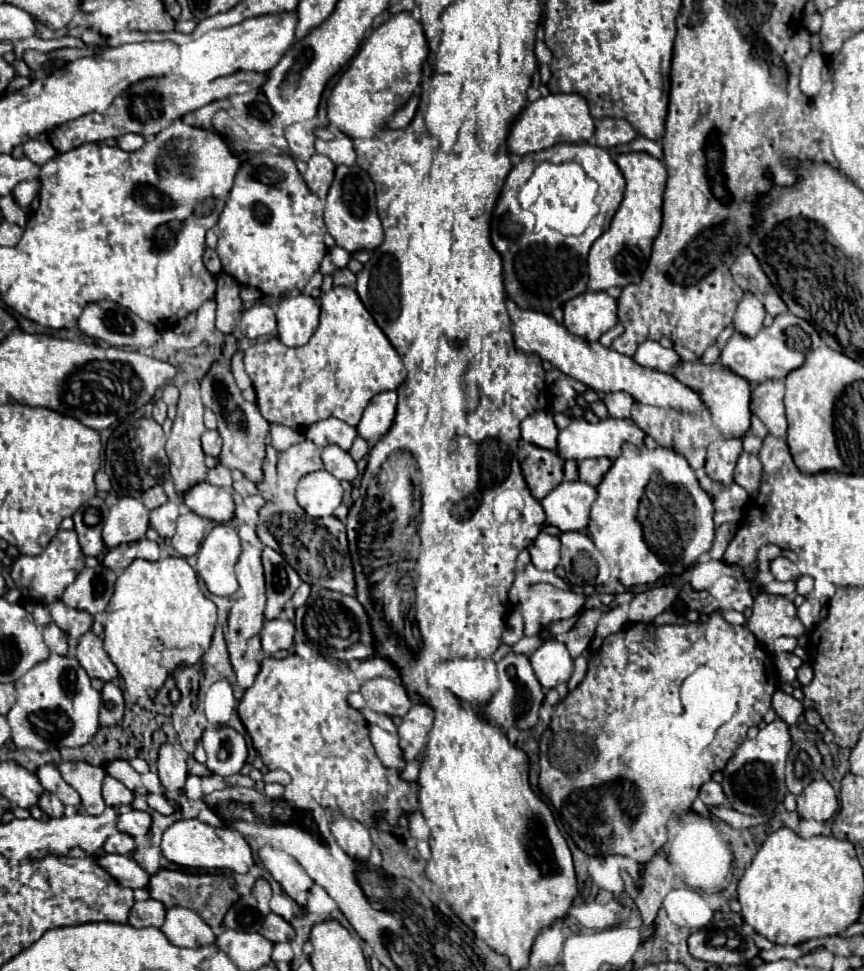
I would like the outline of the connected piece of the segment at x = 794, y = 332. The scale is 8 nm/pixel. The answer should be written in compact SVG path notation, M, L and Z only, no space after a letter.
M786 311L782 315L776 315L770 327L762 327L754 339L734 333L724 345L722 365L734 371L736 375L744 377L752 385L762 383L766 379L784 379L790 371L804 365L806 355L814 349L814 341L818 343L818 339L820 335L812 325L808 325L804 319Z

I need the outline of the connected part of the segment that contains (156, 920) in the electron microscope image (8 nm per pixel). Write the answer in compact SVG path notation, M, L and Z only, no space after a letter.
M154 899L136 903L128 919L132 927L162 927L164 921L166 921L166 907Z

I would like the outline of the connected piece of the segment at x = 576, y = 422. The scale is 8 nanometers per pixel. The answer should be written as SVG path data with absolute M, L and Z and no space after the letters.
M606 417L606 419L598 419L596 423L588 423L584 419L572 419L570 425L564 431L560 431L560 435L558 435L558 457L562 461L568 461L568 459L582 461L582 459L600 459L600 457L616 459L622 455L624 443L642 447L644 437L646 437L644 431L638 425L634 425L632 419Z

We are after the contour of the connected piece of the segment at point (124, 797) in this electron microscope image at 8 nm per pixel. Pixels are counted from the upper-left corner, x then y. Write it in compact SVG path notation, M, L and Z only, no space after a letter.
M106 775L104 779L104 787L102 787L102 797L106 801L108 807L122 807L122 805L132 805L134 801L134 793L130 789L126 789L120 781L112 779Z

